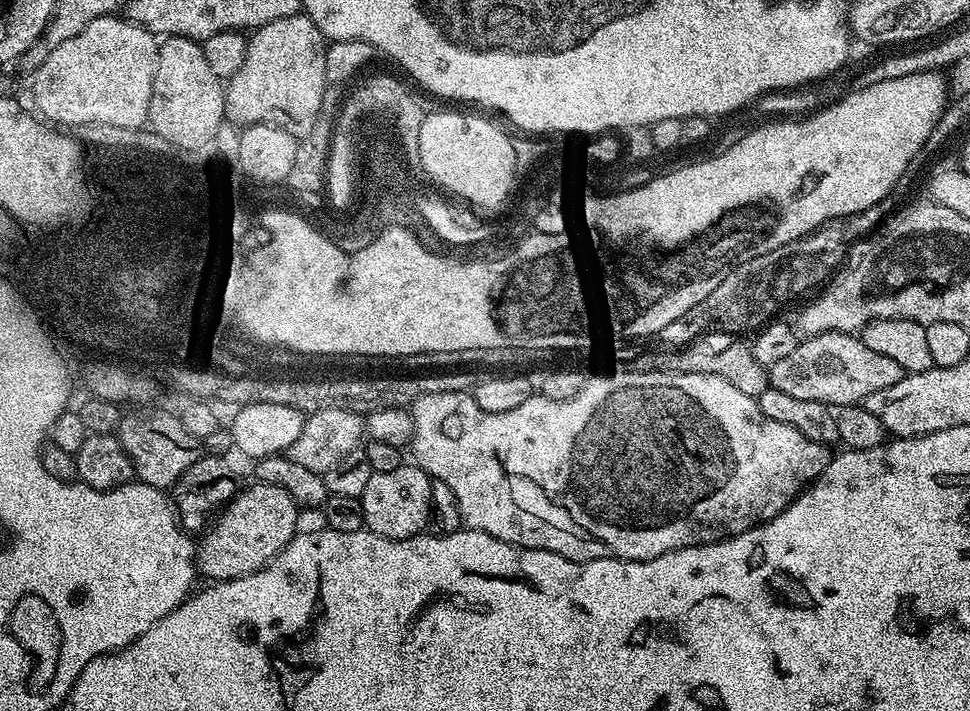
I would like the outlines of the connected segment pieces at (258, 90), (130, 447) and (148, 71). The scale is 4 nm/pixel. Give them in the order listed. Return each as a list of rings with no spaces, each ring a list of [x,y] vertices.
[[[307,14],[278,18],[251,33],[242,66],[226,82],[224,114],[237,126],[277,124],[301,138],[314,126],[326,84],[326,37]]]
[[[145,407],[145,412],[132,412],[123,417],[118,429],[120,445],[130,458],[135,479],[141,484],[149,484],[161,490],[168,490],[180,479],[180,475],[202,454],[201,441],[190,438],[182,427],[179,415],[163,412],[160,408]]]
[[[123,15],[94,18],[94,22],[90,22],[82,34],[74,34],[74,38],[62,42],[62,46],[58,46],[58,50],[54,50],[50,58],[46,58],[46,62],[42,62],[42,66],[31,73],[32,100],[37,108],[35,111],[45,121],[56,126],[71,124],[77,128],[86,122],[102,122],[130,128],[145,127],[148,124],[148,107],[150,94],[154,90],[154,70],[159,49],[157,37]]]

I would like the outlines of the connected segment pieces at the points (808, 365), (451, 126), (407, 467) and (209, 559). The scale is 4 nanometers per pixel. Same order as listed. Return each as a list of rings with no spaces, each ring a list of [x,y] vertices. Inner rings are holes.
[[[827,332],[801,339],[792,354],[775,362],[770,367],[770,384],[771,387],[791,394],[794,398],[806,398],[810,402],[822,402],[829,406],[856,406],[876,390],[894,386],[905,375],[898,362],[886,358],[886,354],[878,354],[878,350],[870,350],[870,346],[866,346],[859,335]]]
[[[429,111],[423,117],[417,140],[418,164],[421,169],[424,167],[424,176],[448,185],[458,196],[464,193],[480,204],[501,200],[512,169],[512,152],[505,143],[504,128],[495,128],[490,121],[467,112]]]
[[[397,463],[388,466],[385,472],[373,471],[366,490],[358,497],[364,515],[364,528],[375,536],[385,536],[391,540],[405,540],[421,535],[429,527],[432,514],[433,479],[415,463]],[[400,464],[400,465],[399,465]],[[396,467],[397,468],[392,468]]]
[[[254,482],[253,485],[243,487],[235,499],[221,509],[218,519],[201,537],[202,544],[197,545],[196,561],[197,571],[214,582],[232,580],[234,577],[248,576],[252,572],[264,567],[297,535],[300,514],[292,514],[290,508],[291,498],[281,487],[270,486],[268,483]]]

